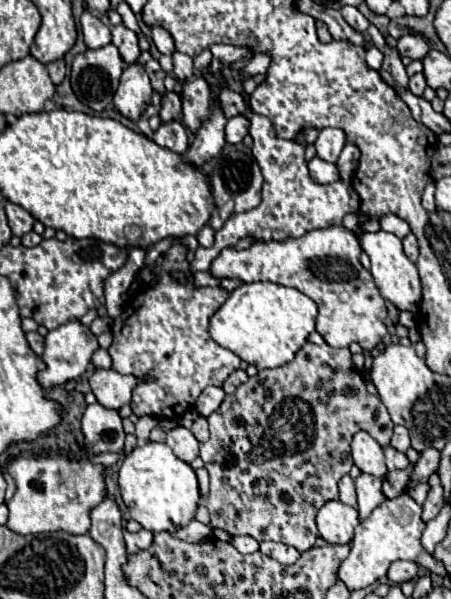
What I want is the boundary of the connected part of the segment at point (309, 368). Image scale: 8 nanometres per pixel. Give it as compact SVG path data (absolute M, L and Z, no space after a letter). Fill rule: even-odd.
M306 343L290 363L286 363L282 367L258 371L256 377L250 377L246 383L238 385L234 393L230 393L230 395L224 397L222 405L212 415L208 415L208 423L210 423L210 439L206 443L200 443L200 459L204 461L204 467L206 467L208 475L210 475L210 493L204 499L204 505L210 511L210 525L228 531L232 537L234 535L250 535L256 541L270 541L272 539L272 541L278 541L278 543L284 543L284 545L292 545L300 553L302 551L308 551L314 545L316 537L318 537L318 529L316 529L316 521L314 521L318 509L326 501L338 499L336 483L352 467L352 459L350 459L350 439L352 439L352 435L358 433L358 431L366 431L380 445L388 445L390 435L392 435L392 429L394 429L394 423L392 423L392 419L390 419L384 403L380 401L378 395L370 395L368 393L362 375L352 365L352 353L350 353L350 349L334 349L334 347L326 345L326 343L324 345Z

